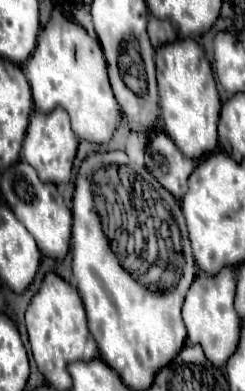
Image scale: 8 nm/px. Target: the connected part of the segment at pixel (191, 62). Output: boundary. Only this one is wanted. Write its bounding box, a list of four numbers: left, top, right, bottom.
[154,39,220,159]

